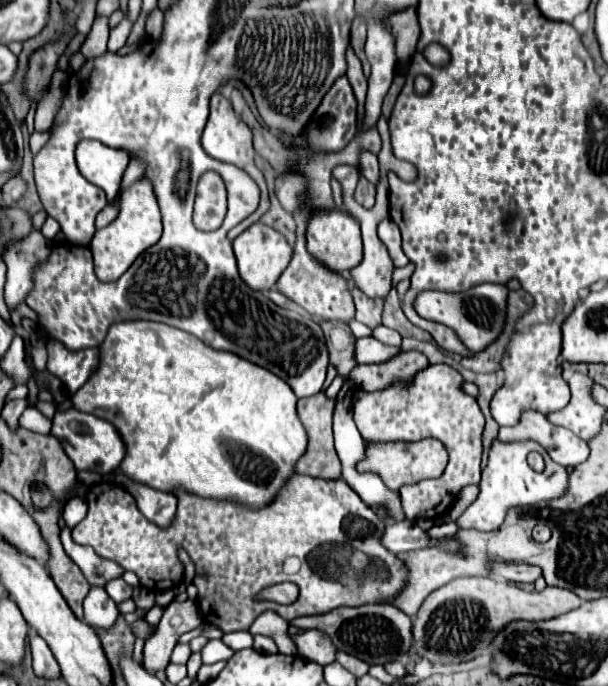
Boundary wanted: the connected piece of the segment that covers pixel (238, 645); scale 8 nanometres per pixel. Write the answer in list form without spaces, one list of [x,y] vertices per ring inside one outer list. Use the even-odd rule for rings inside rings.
[[[231,632],[231,634],[223,634],[223,642],[231,650],[241,650],[241,648],[249,648],[253,644],[253,636],[249,632]]]

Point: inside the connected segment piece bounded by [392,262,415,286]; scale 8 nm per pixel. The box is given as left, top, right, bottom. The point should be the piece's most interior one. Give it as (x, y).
(399, 274)

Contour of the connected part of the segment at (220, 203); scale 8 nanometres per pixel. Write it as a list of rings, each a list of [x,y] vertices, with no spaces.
[[[205,172],[199,178],[196,194],[194,226],[201,231],[218,229],[227,212],[227,190],[223,178],[217,172]]]

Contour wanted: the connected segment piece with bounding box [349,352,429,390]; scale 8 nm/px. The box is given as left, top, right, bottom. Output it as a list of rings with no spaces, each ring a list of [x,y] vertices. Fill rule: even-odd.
[[[399,352],[381,364],[357,364],[349,372],[349,380],[353,380],[363,390],[379,390],[387,388],[387,384],[411,378],[419,368],[427,368],[429,362],[421,352]]]

